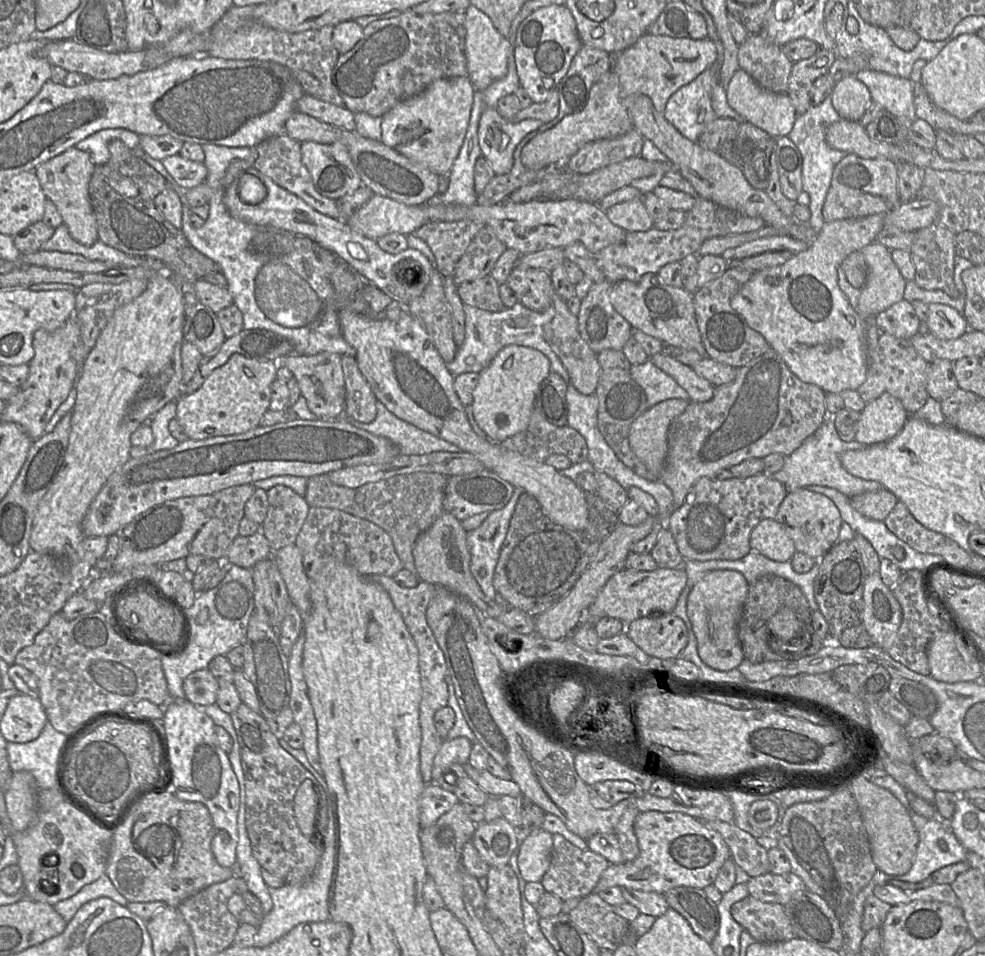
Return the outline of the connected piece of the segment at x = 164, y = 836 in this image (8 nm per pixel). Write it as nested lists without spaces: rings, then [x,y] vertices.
[[[171,792],[150,794],[133,808],[124,824],[113,833],[105,874],[129,902],[161,901],[169,907],[178,907],[199,891],[234,876],[231,868],[216,861],[211,848],[214,836],[211,814],[204,804],[180,800]]]

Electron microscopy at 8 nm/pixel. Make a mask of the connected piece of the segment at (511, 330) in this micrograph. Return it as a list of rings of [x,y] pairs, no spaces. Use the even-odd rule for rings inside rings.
[[[518,301],[513,307],[500,312],[489,312],[465,304],[463,308],[465,313],[465,339],[463,344],[457,349],[454,359],[446,364],[447,369],[452,375],[458,376],[467,372],[480,373],[490,364],[502,348],[507,345],[516,344],[542,352],[550,360],[551,370],[559,374],[566,383],[569,382],[567,370],[543,336],[544,326],[555,316],[553,304],[550,304],[542,312],[532,311]],[[519,317],[526,317],[529,320],[528,325],[525,327],[516,327],[516,319]]]

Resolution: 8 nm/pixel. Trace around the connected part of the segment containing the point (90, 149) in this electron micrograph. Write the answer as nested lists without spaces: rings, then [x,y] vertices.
[[[123,128],[104,129],[78,142],[75,147],[88,152],[96,166],[107,164],[110,159],[109,144],[113,140],[121,140],[127,147],[134,150],[134,140],[129,132],[132,131]]]

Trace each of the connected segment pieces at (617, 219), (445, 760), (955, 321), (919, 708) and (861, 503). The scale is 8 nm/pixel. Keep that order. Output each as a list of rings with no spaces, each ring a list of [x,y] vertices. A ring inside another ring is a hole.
[[[642,197],[613,205],[605,213],[614,225],[626,232],[647,231],[654,224],[646,211]]]
[[[458,737],[451,740],[444,739],[434,757],[432,768],[433,782],[438,780],[452,764],[466,764],[472,745],[473,743],[465,737]]]
[[[940,303],[929,304],[927,330],[942,340],[953,340],[968,329],[964,316],[956,309]]]
[[[902,677],[892,678],[888,691],[911,713],[929,719],[938,708],[935,694],[927,686]]]
[[[886,488],[855,495],[850,500],[860,514],[877,521],[884,521],[898,502],[897,497]]]

